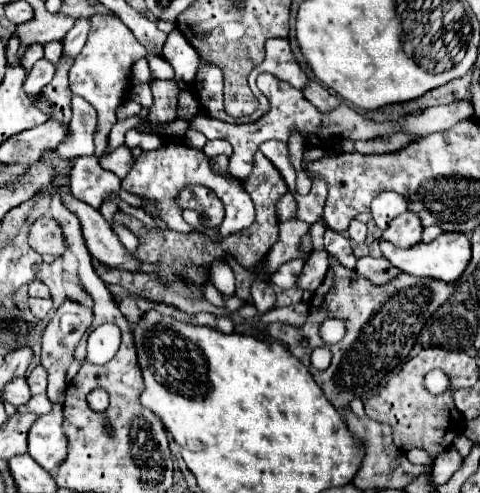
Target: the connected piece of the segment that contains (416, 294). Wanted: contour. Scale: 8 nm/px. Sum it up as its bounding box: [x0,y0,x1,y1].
[268,257,456,409]

